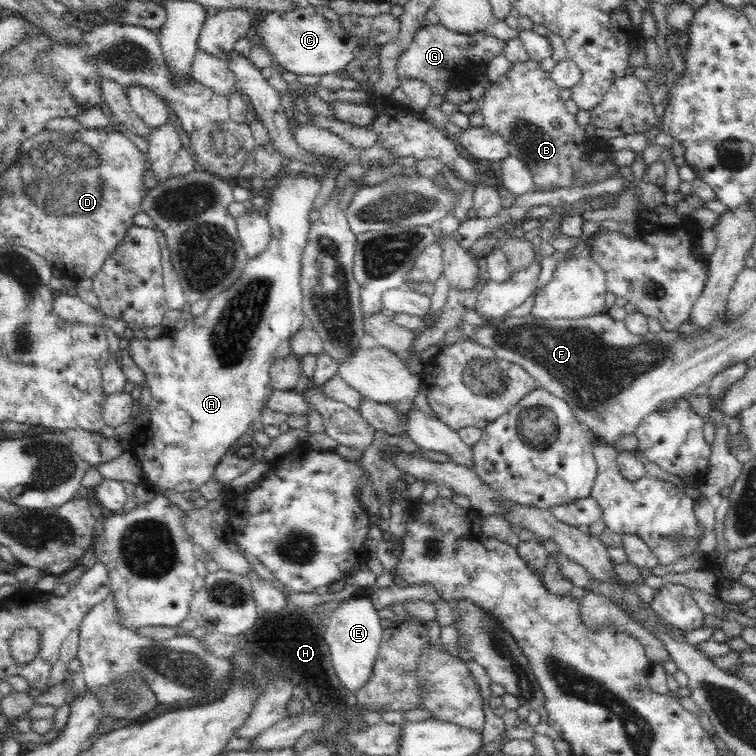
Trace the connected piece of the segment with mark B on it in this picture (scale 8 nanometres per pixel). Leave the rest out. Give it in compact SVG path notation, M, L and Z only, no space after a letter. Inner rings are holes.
M525 60L513 62L496 81L491 81L490 90L482 97L482 110L486 128L498 133L507 144L509 154L520 157L534 175L534 186L556 186L571 187L573 178L583 178L590 181L600 181L608 178L617 171L617 166L612 165L610 159L606 160L603 167L589 167L586 164L587 155L593 151L604 151L604 154L611 154L610 148L607 148L606 141L596 137L587 141L584 137L583 127L576 124L575 116L568 113L565 105L558 97L559 86L552 80L551 72L543 70L540 63L535 60ZM554 121L559 121L559 127L554 126Z

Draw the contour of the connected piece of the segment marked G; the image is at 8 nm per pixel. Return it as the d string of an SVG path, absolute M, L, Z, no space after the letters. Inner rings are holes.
M422 26L408 48L402 51L397 60L398 78L419 78L430 83L433 94L444 95L448 86L468 87L476 82L472 73L476 69L486 70L487 63L496 55L501 54L504 40L500 40L486 31L460 34L448 30L445 26Z

